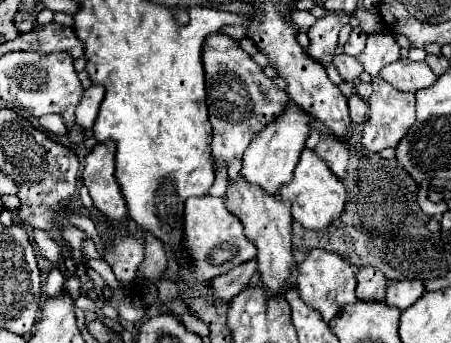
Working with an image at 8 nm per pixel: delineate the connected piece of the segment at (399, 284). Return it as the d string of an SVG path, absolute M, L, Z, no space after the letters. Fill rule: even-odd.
M407 279L407 281L389 281L387 287L387 305L405 311L425 293L425 285L421 279Z

